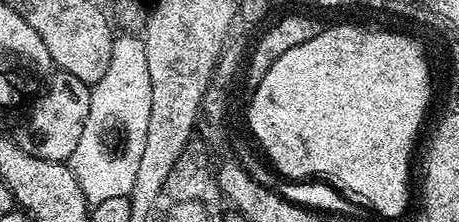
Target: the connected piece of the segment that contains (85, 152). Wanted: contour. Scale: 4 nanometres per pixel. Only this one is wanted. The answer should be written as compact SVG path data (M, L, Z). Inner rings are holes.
M131 34L121 35L114 39L107 74L92 85L90 114L83 126L79 144L67 161L90 205L104 202L106 198L123 198L133 191L135 170L139 170L143 146L147 146L147 126L151 123L151 74L147 74L147 54L140 39L135 40ZM113 121L125 135L125 149L122 152L112 152L101 141L105 127Z

